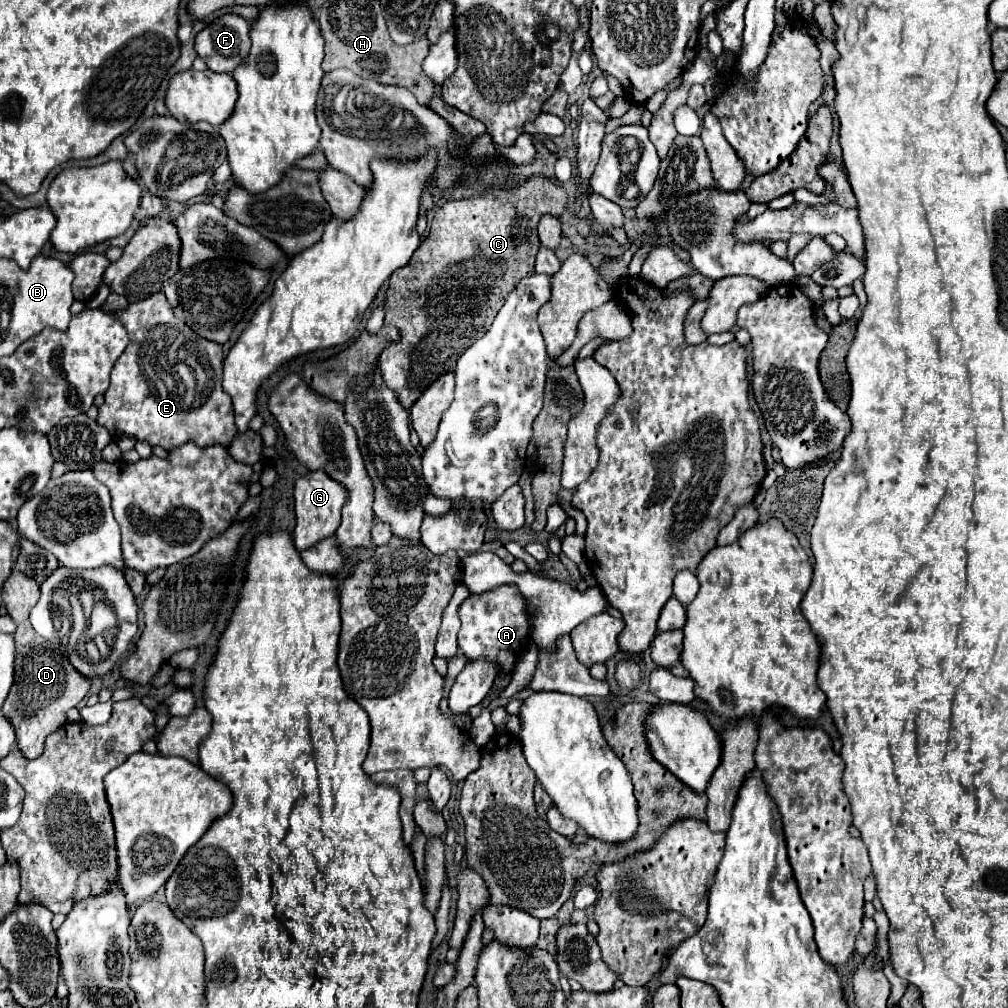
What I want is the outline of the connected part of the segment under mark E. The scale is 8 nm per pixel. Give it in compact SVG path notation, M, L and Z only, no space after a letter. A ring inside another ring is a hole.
M155 293L145 301L127 305L125 309L115 311L117 319L129 333L129 345L123 355L117 359L111 371L111 385L105 391L105 401L99 407L97 423L107 427L113 437L129 435L151 445L161 445L165 451L173 451L183 443L193 441L199 447L221 445L227 447L235 437L235 417L231 409L229 395L221 389L223 381L223 349L219 343L197 337L183 321L179 321L163 293Z

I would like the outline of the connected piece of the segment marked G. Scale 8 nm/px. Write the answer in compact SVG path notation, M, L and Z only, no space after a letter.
M317 469L311 471L305 477L299 477L295 481L295 513L297 513L297 525L293 531L295 547L299 551L309 549L309 545L315 545L317 541L333 535L341 523L341 509L349 497L349 491L343 483L329 477L325 471Z

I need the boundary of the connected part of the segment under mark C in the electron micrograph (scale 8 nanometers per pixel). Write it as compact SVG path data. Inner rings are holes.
M531 175L511 187L489 189L469 199L447 201L435 211L429 237L423 239L411 261L389 277L385 299L385 323L395 325L401 339L395 345L387 345L379 355L379 369L405 409L409 409L421 391L439 375L455 369L457 357L493 323L493 317L499 313L505 297L517 287L517 281L535 271L535 255L539 251L537 223L547 213L561 215L565 205L567 193L561 185L547 177Z

